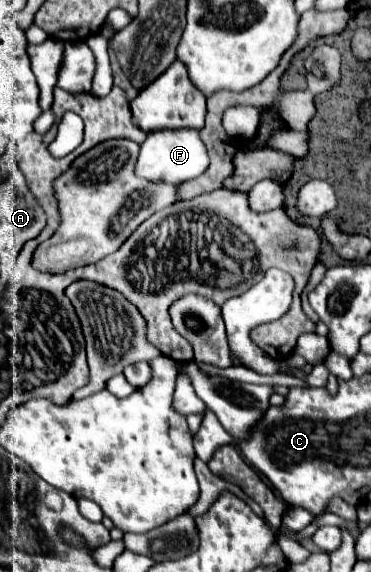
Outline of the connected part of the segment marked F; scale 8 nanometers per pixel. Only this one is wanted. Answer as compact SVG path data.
M192 128L154 130L154 132L148 132L148 138L142 144L142 150L136 162L136 174L152 182L176 184L176 182L186 182L200 176L208 168L208 164L210 162L208 162L206 146L198 130L192 130Z

